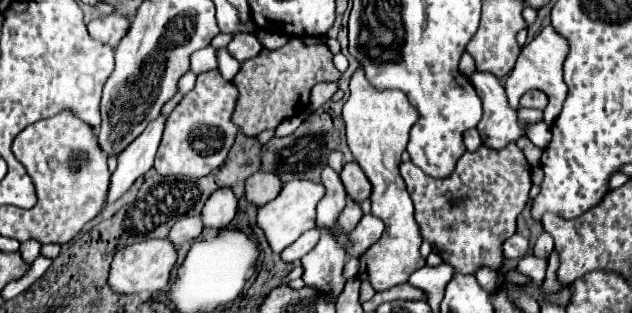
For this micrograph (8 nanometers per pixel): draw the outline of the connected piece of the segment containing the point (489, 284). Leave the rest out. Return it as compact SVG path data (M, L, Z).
M480 269L476 273L476 279L480 281L480 285L490 293L496 289L496 283L498 283L498 273L492 271L492 269Z

